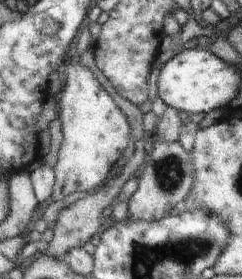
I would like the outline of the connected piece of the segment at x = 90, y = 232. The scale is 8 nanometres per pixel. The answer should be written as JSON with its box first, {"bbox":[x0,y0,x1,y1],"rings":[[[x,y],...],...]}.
{"bbox":[41,95,148,260],"rings":[[[120,95],[115,96],[115,102],[130,120],[130,125],[133,126],[134,146],[136,146],[134,156],[126,160],[124,164],[120,166],[114,176],[110,178],[110,184],[104,184],[100,189],[96,190],[98,192],[95,195],[89,195],[80,200],[76,200],[76,202],[61,210],[58,214],[56,224],[54,224],[53,227],[54,238],[52,238],[50,243],[41,245],[41,254],[45,253],[47,256],[63,260],[64,256],[66,256],[66,252],[68,252],[70,248],[74,248],[74,246],[82,247],[86,242],[90,241],[92,236],[101,230],[101,225],[104,222],[104,216],[102,214],[103,210],[108,206],[112,206],[126,182],[133,177],[138,177],[144,169],[144,164],[148,160],[148,154],[144,148],[144,136],[146,136],[143,124],[144,114],[142,114],[138,105],[125,100]]]}

